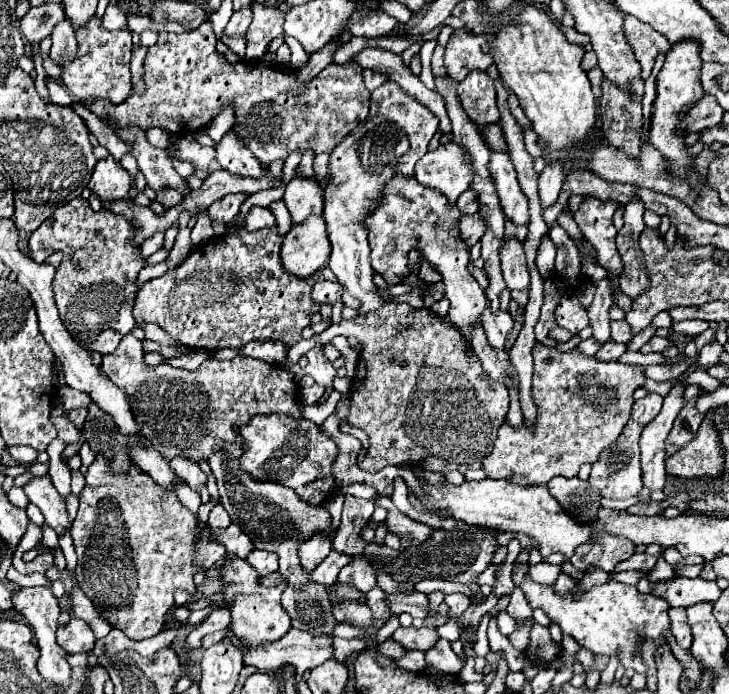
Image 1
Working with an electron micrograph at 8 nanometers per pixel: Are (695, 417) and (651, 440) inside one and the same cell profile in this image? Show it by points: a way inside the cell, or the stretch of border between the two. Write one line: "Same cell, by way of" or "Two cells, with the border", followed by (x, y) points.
Two cells, with the border (666, 458), (666, 439), (668, 438), (670, 431), (672, 430), (674, 421), (676, 420), (678, 413), (680, 413), (680, 411), (684, 408), (685, 404)

